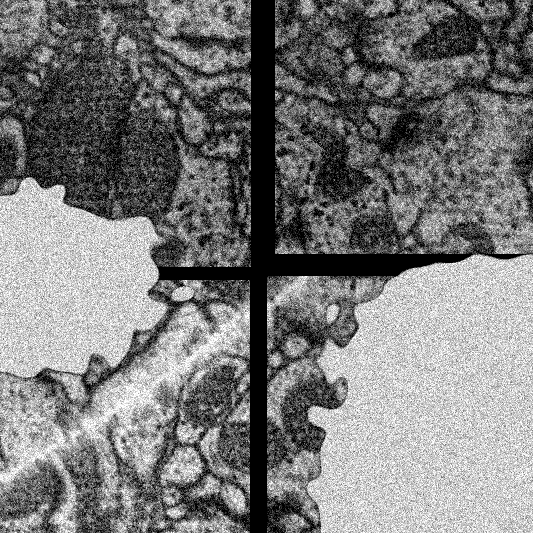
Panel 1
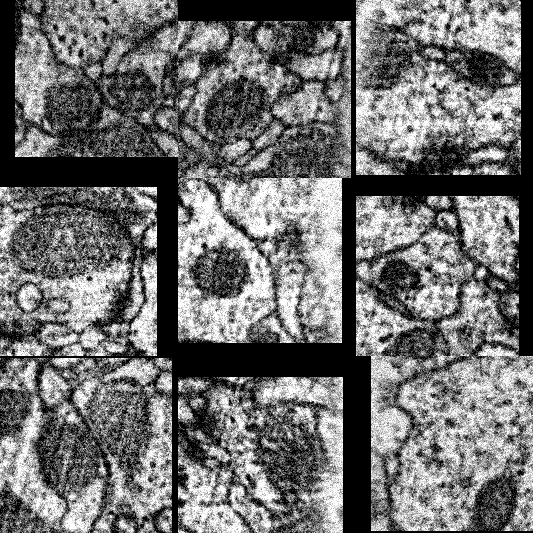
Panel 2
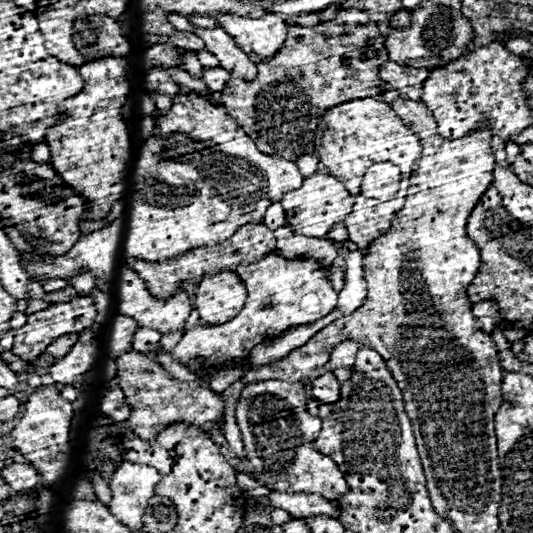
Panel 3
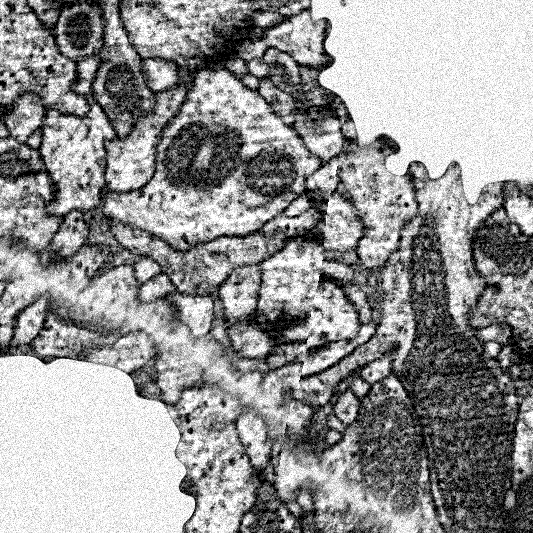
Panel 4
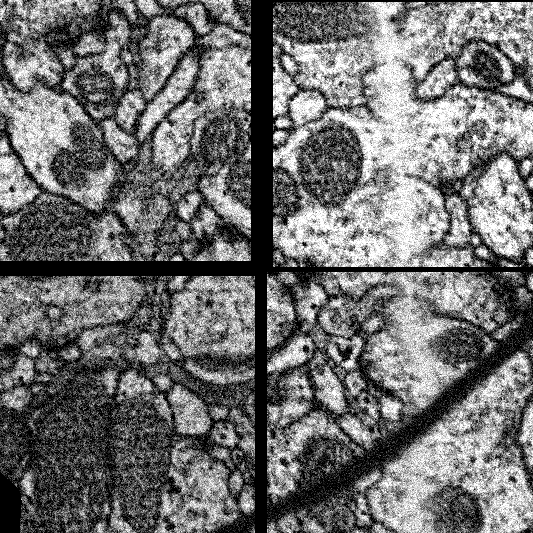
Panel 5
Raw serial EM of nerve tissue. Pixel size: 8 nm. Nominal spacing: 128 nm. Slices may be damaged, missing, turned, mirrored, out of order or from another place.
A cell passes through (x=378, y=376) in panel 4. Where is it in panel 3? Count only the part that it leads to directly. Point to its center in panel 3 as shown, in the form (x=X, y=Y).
(x=342, y=355)

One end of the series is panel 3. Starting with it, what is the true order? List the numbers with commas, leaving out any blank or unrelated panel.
3, 4, 1, 5, 2

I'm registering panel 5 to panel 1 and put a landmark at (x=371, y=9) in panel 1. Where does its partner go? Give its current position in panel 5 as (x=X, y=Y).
(x=380, y=328)

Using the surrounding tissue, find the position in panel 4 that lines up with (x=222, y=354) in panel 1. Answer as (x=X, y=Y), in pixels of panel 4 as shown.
(x=296, y=76)

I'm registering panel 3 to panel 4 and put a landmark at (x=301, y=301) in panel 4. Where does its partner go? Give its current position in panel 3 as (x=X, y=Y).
(x=277, y=313)

